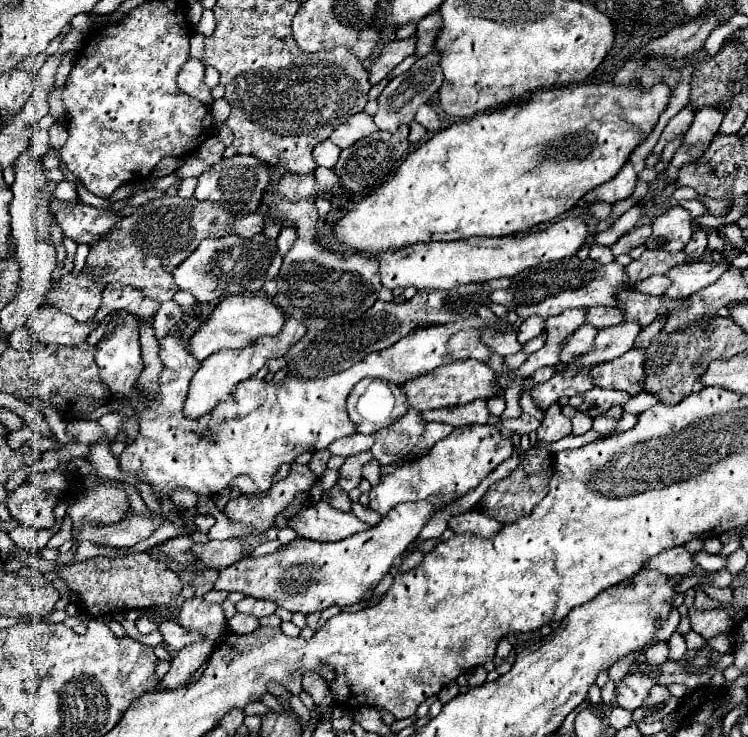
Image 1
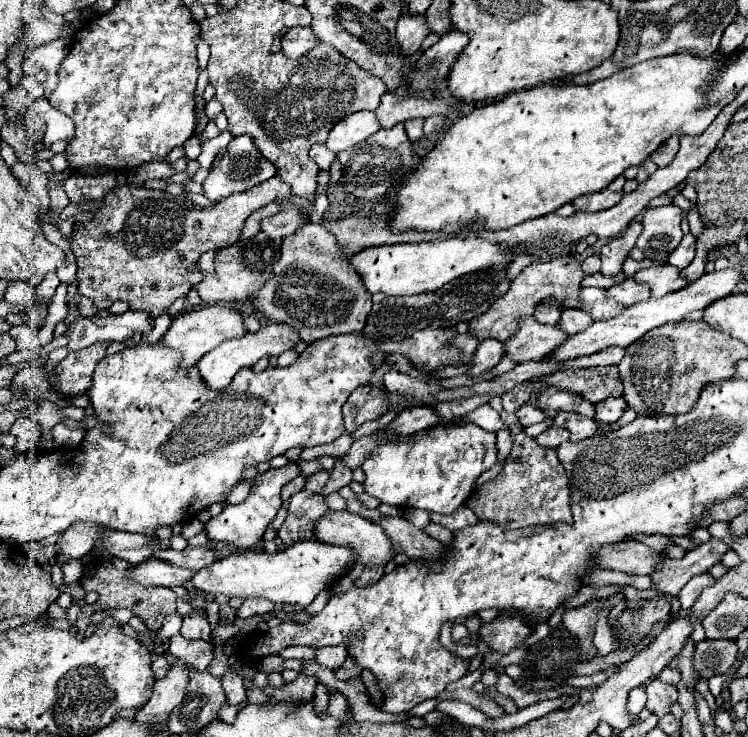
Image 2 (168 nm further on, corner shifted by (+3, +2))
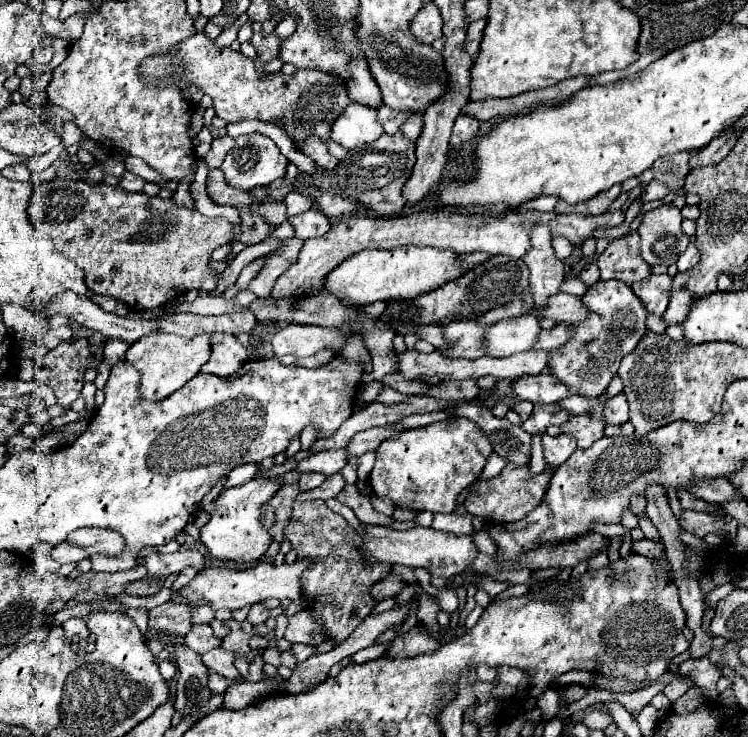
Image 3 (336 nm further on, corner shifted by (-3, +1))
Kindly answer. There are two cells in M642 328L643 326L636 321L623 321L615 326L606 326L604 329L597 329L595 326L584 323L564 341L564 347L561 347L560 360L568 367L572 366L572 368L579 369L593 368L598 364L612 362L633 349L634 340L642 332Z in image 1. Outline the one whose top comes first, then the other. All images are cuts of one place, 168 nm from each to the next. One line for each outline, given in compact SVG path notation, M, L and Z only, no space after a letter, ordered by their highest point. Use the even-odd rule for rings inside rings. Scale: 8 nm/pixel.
M623 321L615 326L606 326L598 329L598 335L594 342L594 349L572 363L572 368L596 367L598 364L612 362L623 356L634 346L634 340L642 332L640 323Z
M584 323L564 341L564 347L561 347L560 353L561 362L570 367L576 358L590 353L594 349L597 335L598 329L595 326Z

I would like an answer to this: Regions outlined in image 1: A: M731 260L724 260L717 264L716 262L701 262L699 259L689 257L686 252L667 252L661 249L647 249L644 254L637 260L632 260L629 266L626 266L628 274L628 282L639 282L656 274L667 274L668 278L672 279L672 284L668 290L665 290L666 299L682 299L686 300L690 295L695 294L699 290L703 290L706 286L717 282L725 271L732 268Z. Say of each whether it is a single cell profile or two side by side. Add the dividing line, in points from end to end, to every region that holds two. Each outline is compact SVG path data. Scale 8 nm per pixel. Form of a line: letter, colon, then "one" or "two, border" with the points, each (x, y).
A: two, border (693, 260), (674, 265), (667, 273)

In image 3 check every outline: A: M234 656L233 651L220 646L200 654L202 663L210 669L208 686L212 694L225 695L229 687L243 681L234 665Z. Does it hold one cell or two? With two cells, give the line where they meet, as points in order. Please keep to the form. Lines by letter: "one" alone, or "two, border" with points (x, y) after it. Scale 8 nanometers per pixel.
A: two, border (210, 671), (213, 670), (222, 676), (231, 678), (235, 682)

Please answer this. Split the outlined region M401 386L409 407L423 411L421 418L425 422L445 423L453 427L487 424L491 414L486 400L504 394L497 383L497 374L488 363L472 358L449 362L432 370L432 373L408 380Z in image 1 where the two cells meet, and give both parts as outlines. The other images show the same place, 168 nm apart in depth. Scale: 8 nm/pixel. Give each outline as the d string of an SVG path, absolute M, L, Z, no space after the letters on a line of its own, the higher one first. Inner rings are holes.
M472 358L449 362L447 365L440 366L439 369L432 370L432 373L408 380L401 386L408 399L409 407L420 411L463 406L477 399L487 400L504 394L504 390L497 383L497 374L488 366L488 363Z
M477 399L463 406L423 411L421 418L427 423L438 422L453 427L462 427L487 424L490 416L487 401L485 399Z

